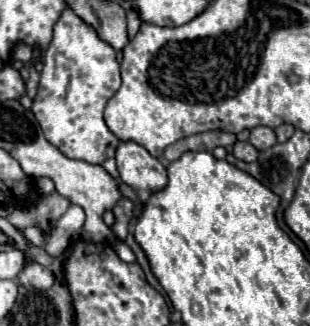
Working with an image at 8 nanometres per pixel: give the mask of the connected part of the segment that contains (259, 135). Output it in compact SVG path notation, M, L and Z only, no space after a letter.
M256 127L250 131L250 139L248 139L258 151L264 151L268 147L272 147L276 143L276 135L270 127Z

